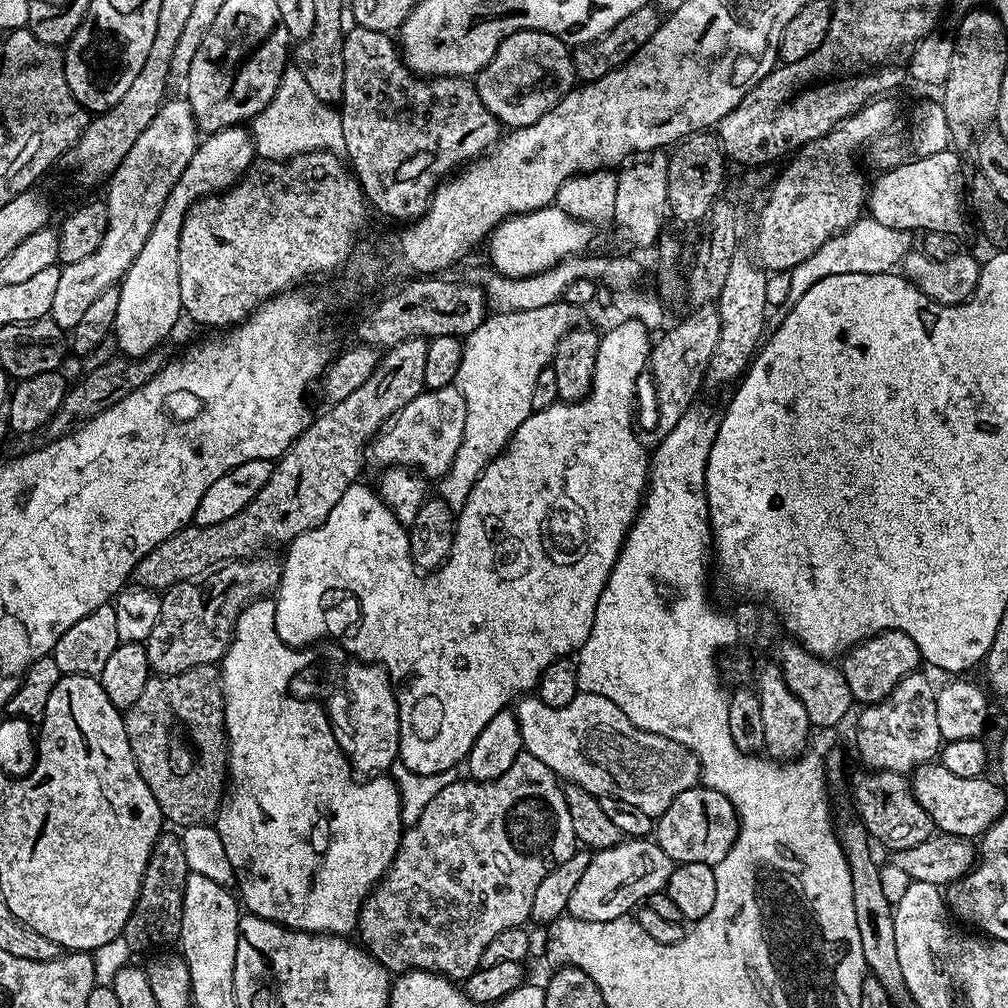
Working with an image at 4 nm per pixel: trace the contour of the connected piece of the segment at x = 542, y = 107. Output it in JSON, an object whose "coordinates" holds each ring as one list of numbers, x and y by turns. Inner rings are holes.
{"coordinates":[[522,30,510,34,498,46,494,58,481,72,476,73,474,83,478,98,486,110,494,114,501,125,509,129,530,126,542,118,562,97,571,92,577,83,573,49,562,43,554,34,538,30]]}

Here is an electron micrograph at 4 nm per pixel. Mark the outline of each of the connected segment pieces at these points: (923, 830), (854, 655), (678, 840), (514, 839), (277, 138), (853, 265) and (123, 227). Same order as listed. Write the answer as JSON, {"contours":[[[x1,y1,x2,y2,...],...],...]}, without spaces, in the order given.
{"contours":[[[863,770,852,780,852,804,856,807,859,823,877,845,892,848,893,853,918,846,934,835,932,819,916,800,909,779,899,772]],[[890,628,886,632,880,632,877,636,871,636,869,640,863,640,860,644,849,648,843,653,842,671,846,678,846,683,850,685,850,694,853,701,857,705,867,706,877,704,879,700,884,700,894,690,894,686,898,686,898,682,902,678,906,678,911,672,917,671,921,667,920,651,914,642,914,638,910,638,910,634,899,632,897,628]],[[697,786,682,790,682,794,675,796,662,815,655,817,654,839,676,864,702,862,715,866,730,852,739,829,740,820,730,798,718,794,718,790,713,788]],[[521,751,519,758,502,774,502,778,493,780,474,780,471,778,453,779,442,790,438,790,437,796,422,810,422,818,418,822,407,825,403,829,400,845,396,851,396,857,392,859,392,864,388,871,379,877,375,888,368,894,368,899,360,905,360,915,356,918,355,931,360,932,359,943,367,948,372,956,387,968,389,973,403,974,413,970,421,972,438,972,441,976,448,977,453,982,463,982,468,979,468,975,475,972,482,965,482,953,486,946,490,946,497,934,502,934,502,930,519,928,527,925,530,920,530,905,534,903,534,894,538,891,538,886,554,866,566,862,578,850,578,841,574,834,574,826,570,823,570,810,566,806,566,798,561,781,556,773,546,766,546,762,538,762,526,751]],[[295,70,285,71,274,98,250,121,252,139,256,141,256,154,260,160,285,162,303,152,344,152,342,118,333,105,323,104,310,90,306,78]],[[869,216,856,220,846,231,830,237,808,258,792,268,788,274,788,294,776,308,769,311,763,322,761,343,769,341,778,332,778,327,786,320,786,316,794,310,799,298,810,290,810,286,821,281,822,278,834,277,835,274,874,274,893,271,904,259,906,253,913,249,911,231,883,226]],[[172,99,165,101,154,122,150,122,150,126,138,134,138,142,130,146,130,154,122,158,118,170,107,181,108,225,106,234,102,236,102,246,98,246,98,250,94,250,94,254,87,258,60,268,54,306,50,313,50,319,59,328,71,330,78,326,78,321,84,317,94,298,98,298,102,290,117,287,124,279,134,258,142,254,142,245,146,238,150,238,150,230,154,230,154,222,158,222,158,214,162,214,162,206,170,190,174,190,174,182,182,178,186,162,194,158,198,129,196,119,192,117,192,107,187,99]]]}

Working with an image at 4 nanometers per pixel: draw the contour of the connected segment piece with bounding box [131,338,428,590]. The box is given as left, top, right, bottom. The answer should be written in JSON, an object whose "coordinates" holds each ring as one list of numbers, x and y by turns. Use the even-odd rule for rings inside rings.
{"coordinates":[[424,338,403,340,387,349,380,365,374,370,374,374,370,374,370,378,366,378,365,384,358,386,354,394,342,398,342,402,325,407,325,412,321,416,317,415,305,428,304,433,284,451,283,456,273,463,266,486,258,490,256,497,246,507,238,510,238,514,224,517,220,524,189,526,166,538,166,542,150,550,150,554,146,554,142,562,138,562,131,579,142,588,167,590,183,580,203,577,209,570,229,560,255,558,265,550,272,550,268,548,274,547,275,544,287,546,294,538,306,534,306,530,318,527,328,517,330,510,338,506,338,498,342,498,348,487,361,479,360,471,364,468,364,460,366,464,366,453,372,441,380,435,393,416,399,414,410,402,414,402,420,392,425,391,427,350,428,340]]}

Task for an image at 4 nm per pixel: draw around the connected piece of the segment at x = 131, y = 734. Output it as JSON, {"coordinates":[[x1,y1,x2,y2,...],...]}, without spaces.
{"coordinates":[[203,664,173,676,153,675,138,702,123,713,123,718,134,762,146,786,150,786,150,794,154,794,165,821,169,825,180,824,181,829,212,824,220,812,229,775,228,737,224,735,224,686,220,683,219,667]]}

